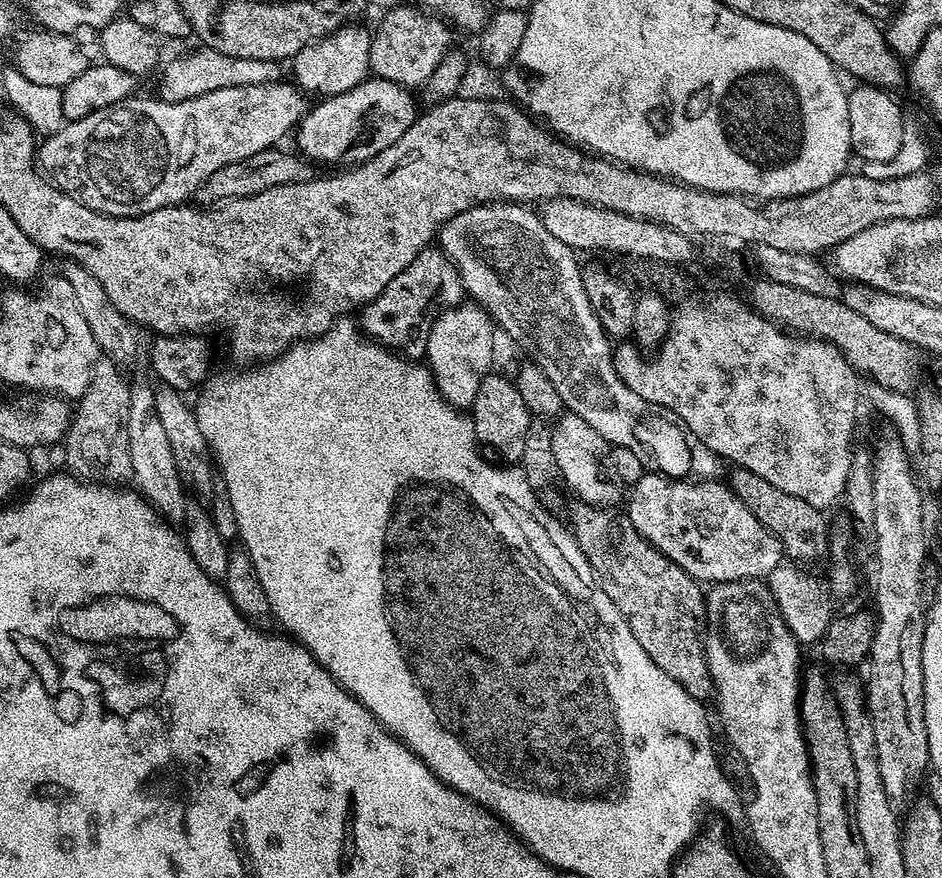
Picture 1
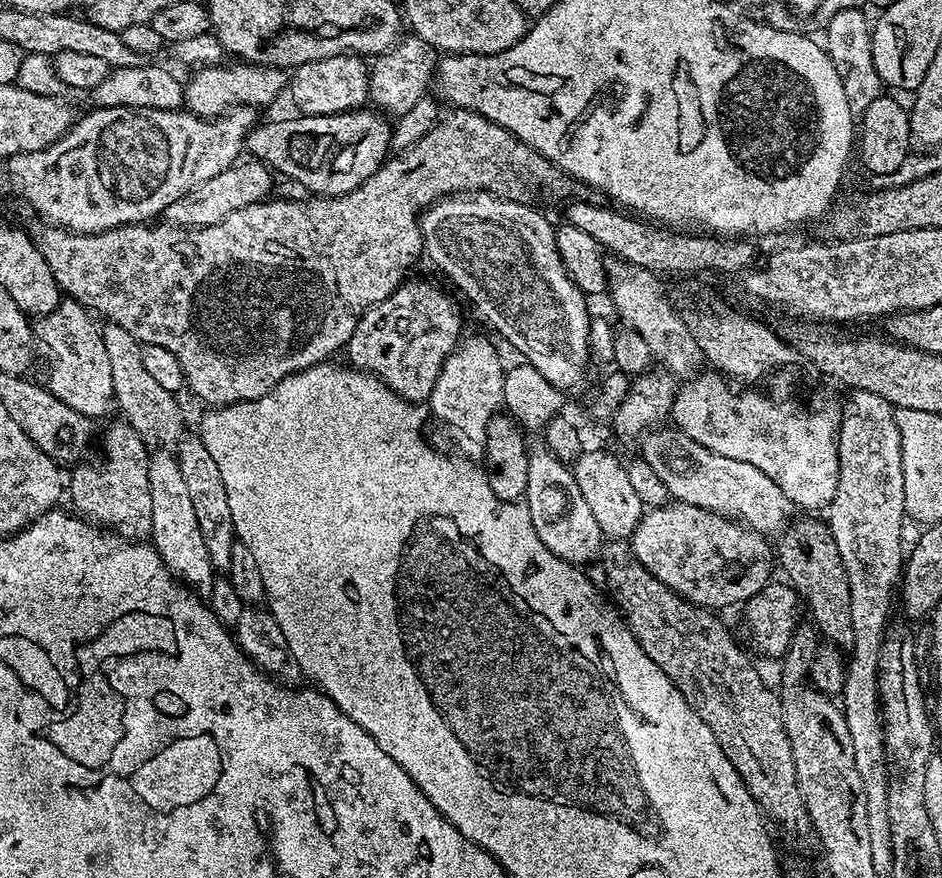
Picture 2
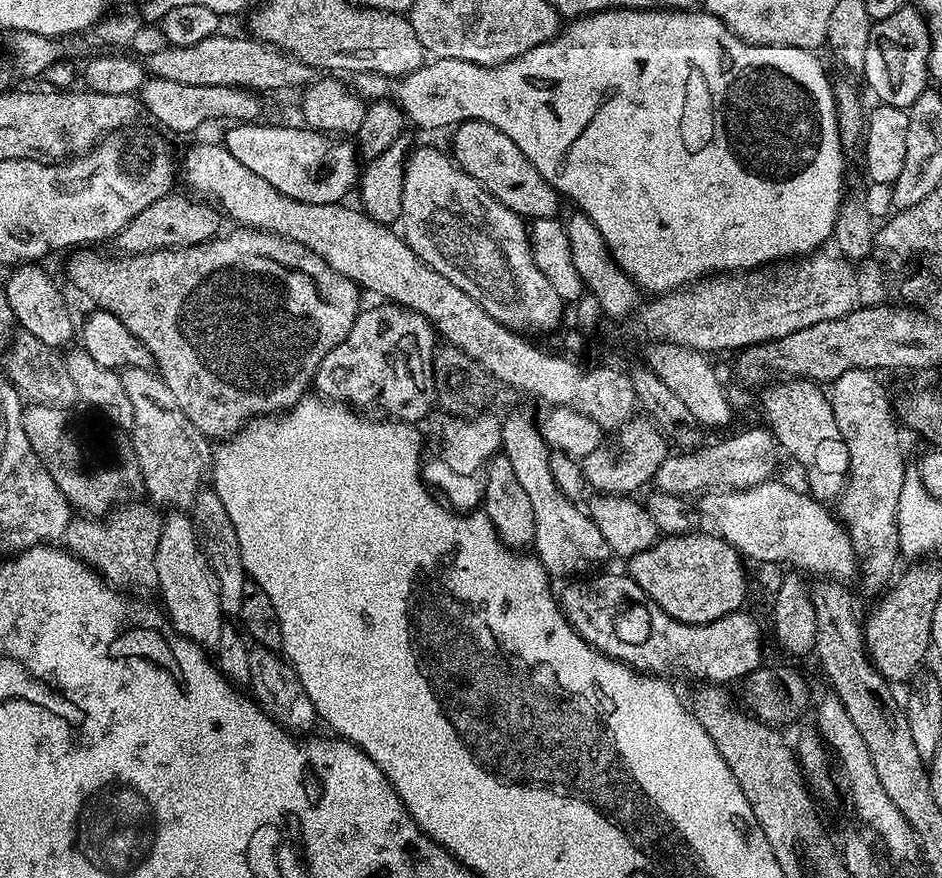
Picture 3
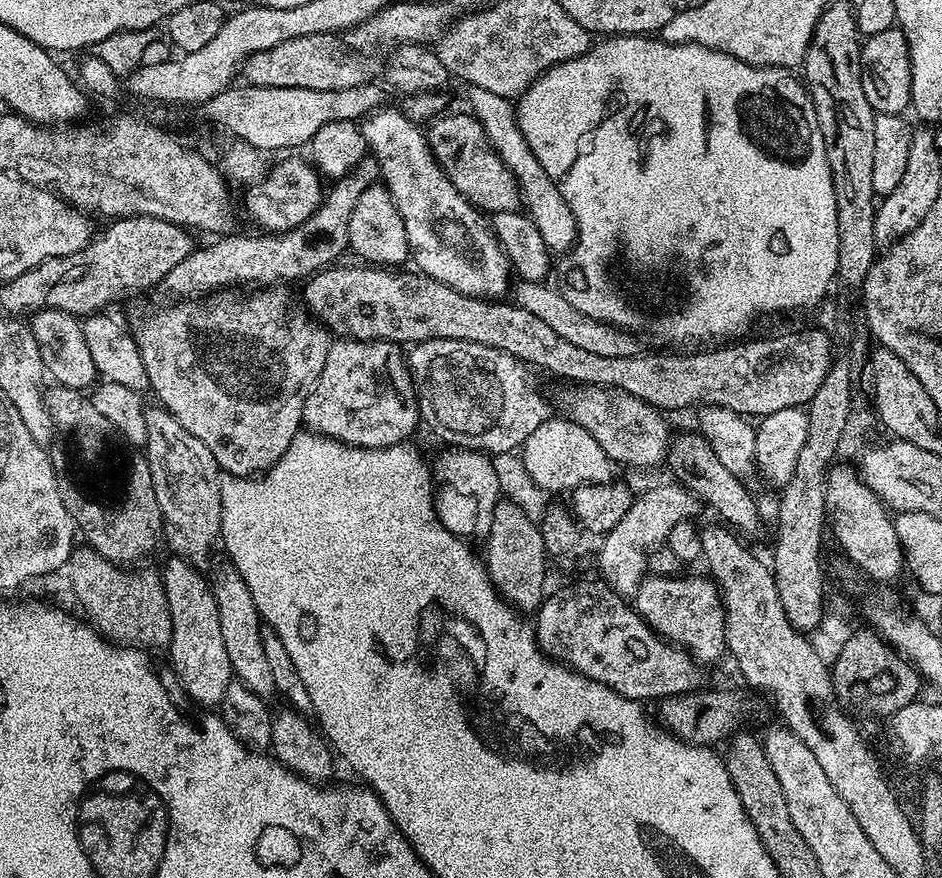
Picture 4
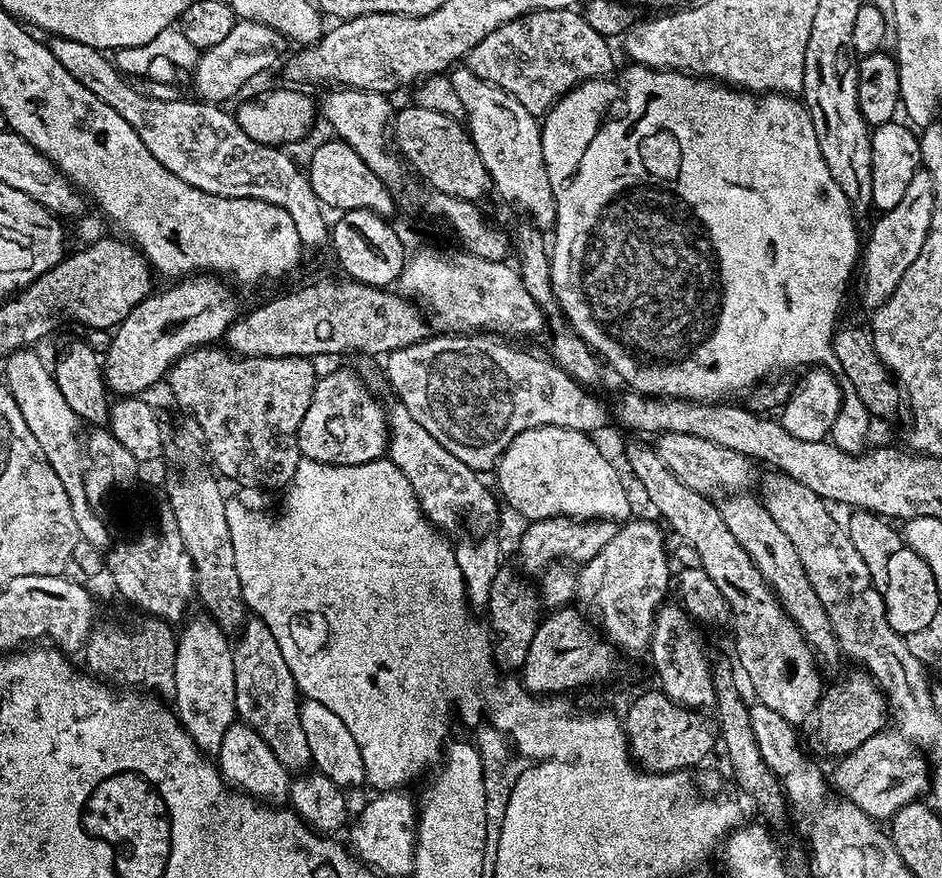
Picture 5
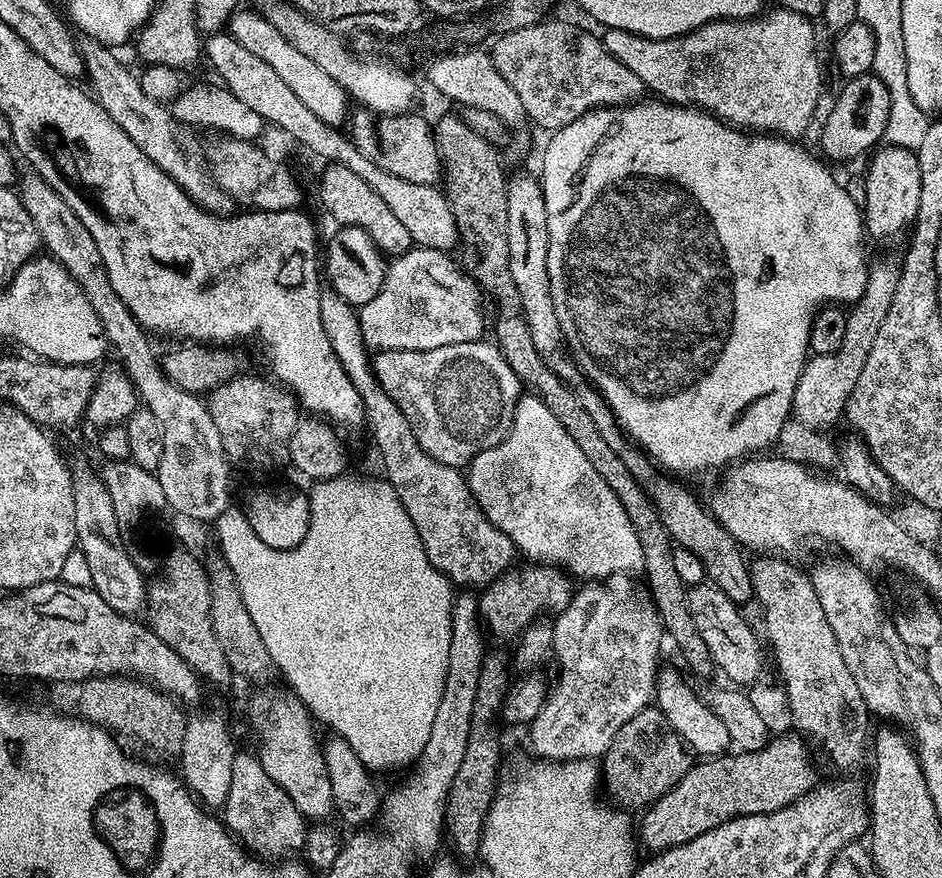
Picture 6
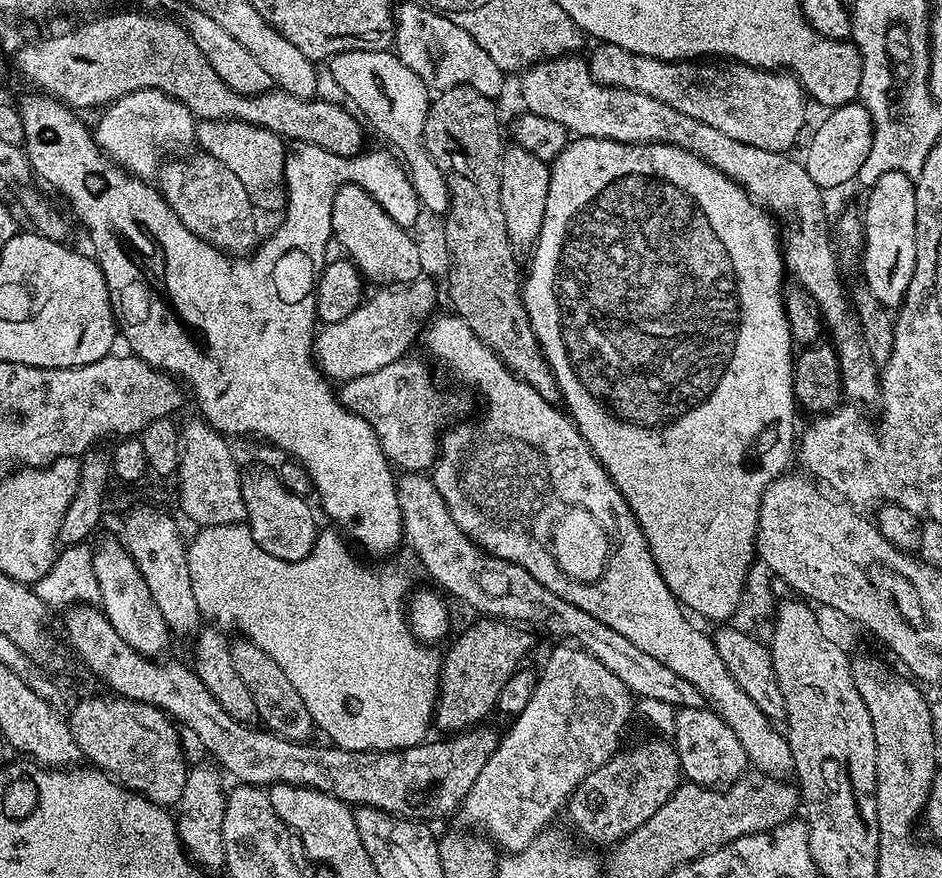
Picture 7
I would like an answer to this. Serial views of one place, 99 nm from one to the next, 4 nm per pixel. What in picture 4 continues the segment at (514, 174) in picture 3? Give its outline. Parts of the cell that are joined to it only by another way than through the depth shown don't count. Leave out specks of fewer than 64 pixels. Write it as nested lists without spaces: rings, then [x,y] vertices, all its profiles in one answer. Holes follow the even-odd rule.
[[[467,111],[441,114],[427,125],[428,144],[450,182],[480,211],[494,215],[519,209],[521,198],[515,176],[486,139],[481,122]]]

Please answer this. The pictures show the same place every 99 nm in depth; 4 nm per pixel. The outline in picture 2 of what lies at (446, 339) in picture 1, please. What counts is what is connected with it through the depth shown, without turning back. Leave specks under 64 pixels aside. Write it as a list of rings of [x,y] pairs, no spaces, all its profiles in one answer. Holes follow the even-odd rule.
[[[465,335],[445,358],[426,401],[431,414],[442,416],[470,436],[470,446],[476,452],[483,451],[488,420],[504,403],[504,372],[493,341],[484,336]]]

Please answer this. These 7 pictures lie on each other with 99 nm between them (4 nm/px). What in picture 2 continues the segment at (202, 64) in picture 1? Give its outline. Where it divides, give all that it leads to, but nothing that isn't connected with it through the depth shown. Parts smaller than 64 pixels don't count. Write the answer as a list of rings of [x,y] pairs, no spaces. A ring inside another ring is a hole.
[[[232,62],[227,68],[227,63],[200,66],[184,87],[184,101],[187,111],[196,113],[197,116],[215,118],[225,110],[236,107],[237,104],[250,104],[261,106],[268,104],[280,91],[285,91],[286,76],[281,69],[266,68],[263,64],[250,64],[247,62]]]

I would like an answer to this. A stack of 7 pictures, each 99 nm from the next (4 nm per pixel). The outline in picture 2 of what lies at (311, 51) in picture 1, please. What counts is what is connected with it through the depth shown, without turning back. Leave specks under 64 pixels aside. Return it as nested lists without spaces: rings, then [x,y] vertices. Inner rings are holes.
[[[343,54],[299,64],[290,76],[290,92],[296,103],[296,112],[306,116],[328,116],[331,112],[343,112],[359,108],[369,99],[368,82],[370,68],[361,57]]]

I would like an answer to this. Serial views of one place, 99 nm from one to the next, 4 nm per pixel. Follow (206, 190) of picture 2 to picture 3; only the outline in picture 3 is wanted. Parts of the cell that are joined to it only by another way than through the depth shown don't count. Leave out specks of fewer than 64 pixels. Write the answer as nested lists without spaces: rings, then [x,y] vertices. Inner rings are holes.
[[[169,194],[158,198],[158,202],[150,202],[150,206],[142,210],[142,214],[134,217],[114,237],[114,244],[120,247],[117,249],[124,254],[135,254],[156,252],[160,248],[185,248],[191,244],[201,244],[211,240],[221,231],[221,213],[211,203],[197,202],[191,195],[188,195],[189,197],[176,195]]]

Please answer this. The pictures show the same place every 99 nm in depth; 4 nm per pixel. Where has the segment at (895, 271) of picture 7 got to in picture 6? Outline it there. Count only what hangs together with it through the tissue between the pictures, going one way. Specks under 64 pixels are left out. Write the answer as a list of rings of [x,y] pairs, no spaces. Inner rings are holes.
[[[884,146],[876,154],[877,156],[869,162],[868,173],[864,176],[864,200],[862,196],[864,226],[867,235],[871,239],[873,236],[876,240],[888,240],[891,236],[898,235],[904,227],[905,231],[915,221],[916,215],[918,214],[918,202],[922,194],[922,174],[918,166],[918,158],[913,149]]]

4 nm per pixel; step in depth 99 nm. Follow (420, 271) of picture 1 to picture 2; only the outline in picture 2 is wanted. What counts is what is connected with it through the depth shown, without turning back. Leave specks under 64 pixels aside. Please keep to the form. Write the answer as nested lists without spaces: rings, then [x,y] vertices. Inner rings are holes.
[[[426,280],[403,281],[382,302],[368,308],[346,345],[349,363],[379,377],[412,403],[427,401],[445,358],[462,338],[462,316],[445,294]]]

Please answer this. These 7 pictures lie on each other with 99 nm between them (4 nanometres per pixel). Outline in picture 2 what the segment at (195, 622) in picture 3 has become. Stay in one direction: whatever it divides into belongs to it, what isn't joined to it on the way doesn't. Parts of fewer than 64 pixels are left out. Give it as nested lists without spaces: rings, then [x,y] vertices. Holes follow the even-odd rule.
[[[155,452],[148,459],[147,484],[150,490],[151,524],[150,540],[163,562],[179,579],[201,593],[209,593],[216,579],[216,572],[206,550],[190,493],[183,481],[181,468],[171,452]]]

